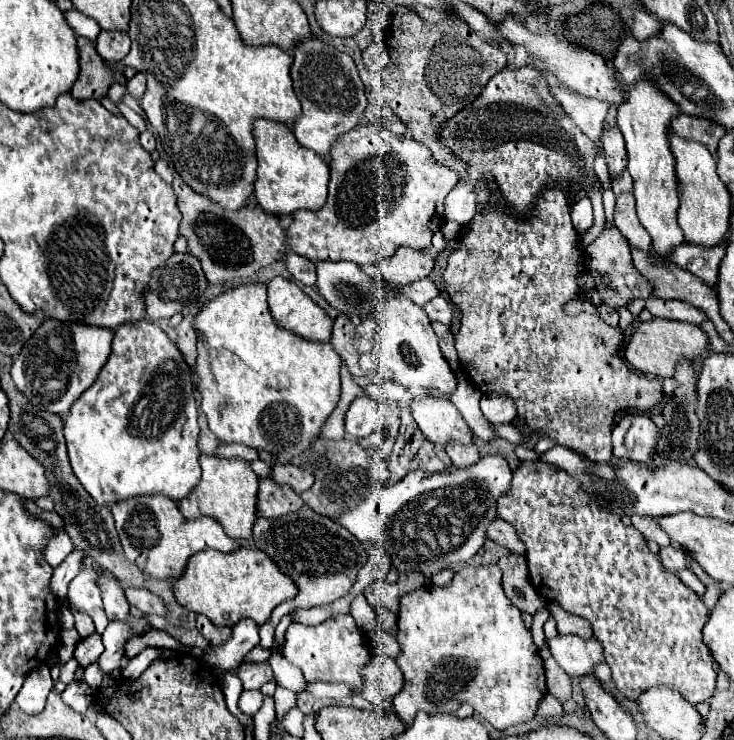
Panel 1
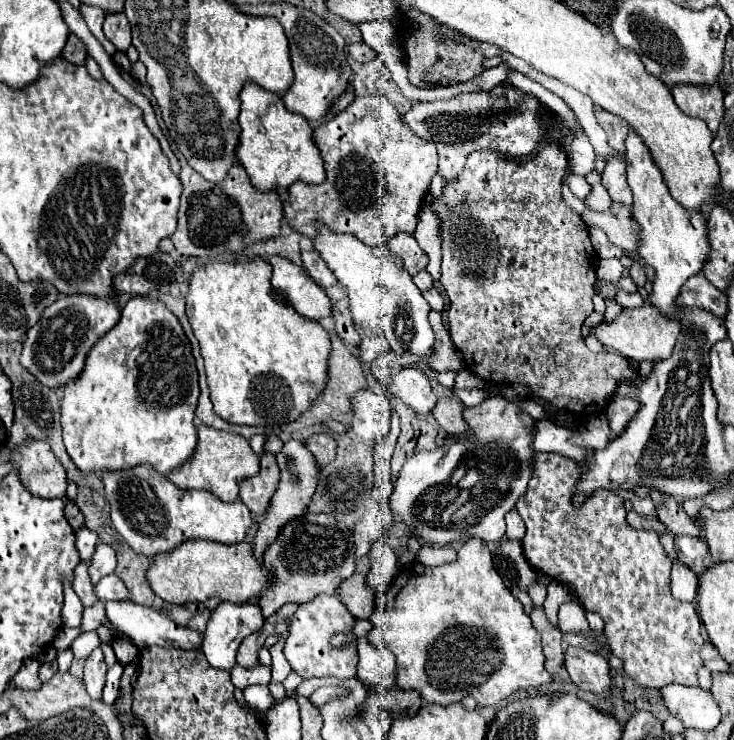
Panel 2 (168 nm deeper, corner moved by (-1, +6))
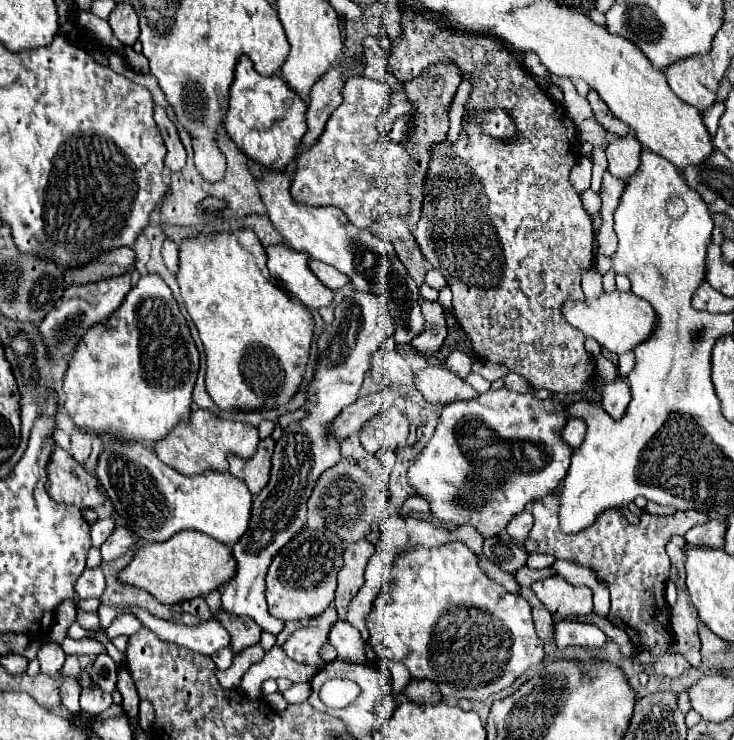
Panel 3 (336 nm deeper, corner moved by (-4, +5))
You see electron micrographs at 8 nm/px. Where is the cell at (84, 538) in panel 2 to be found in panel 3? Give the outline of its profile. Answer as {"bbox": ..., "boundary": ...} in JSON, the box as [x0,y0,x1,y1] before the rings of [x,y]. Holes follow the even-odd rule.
{"bbox":[90,519,114,547],"boundary":[[[98,519],[94,525],[90,525],[92,547],[100,547],[112,531],[114,531],[114,521],[112,519]]]}

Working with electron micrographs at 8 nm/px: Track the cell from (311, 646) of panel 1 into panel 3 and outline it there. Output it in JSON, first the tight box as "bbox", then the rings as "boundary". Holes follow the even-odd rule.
{"bbox":[282,607,338,669],"boundary":[[[328,607],[322,615],[308,621],[308,625],[294,631],[282,645],[286,655],[298,663],[306,663],[314,669],[322,669],[326,659],[322,657],[322,647],[328,643],[328,633],[338,621],[334,607]]]}

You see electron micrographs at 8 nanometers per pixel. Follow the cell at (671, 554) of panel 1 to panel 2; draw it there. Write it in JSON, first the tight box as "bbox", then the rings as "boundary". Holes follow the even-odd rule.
{"bbox":[675,536,709,568],"boundary":[[[675,536],[675,550],[679,560],[689,568],[693,568],[697,560],[709,554],[707,542],[703,538],[693,538],[693,536]]]}

